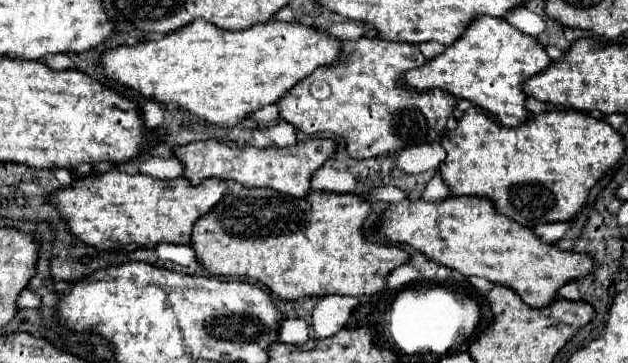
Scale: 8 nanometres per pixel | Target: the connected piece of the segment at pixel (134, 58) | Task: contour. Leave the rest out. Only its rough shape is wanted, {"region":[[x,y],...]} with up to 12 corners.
{"region":[[195,20],[107,78],[233,128],[341,54],[299,22]]}

